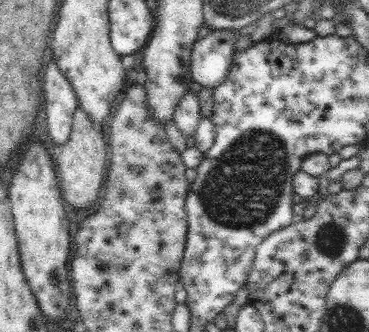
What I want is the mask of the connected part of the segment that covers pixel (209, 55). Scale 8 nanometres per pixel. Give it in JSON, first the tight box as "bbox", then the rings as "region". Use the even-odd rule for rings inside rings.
{"bbox":[191,29,239,88],"region":[[[214,29],[208,35],[194,43],[191,52],[191,75],[194,82],[206,88],[216,88],[226,76],[239,34],[234,29]]]}

